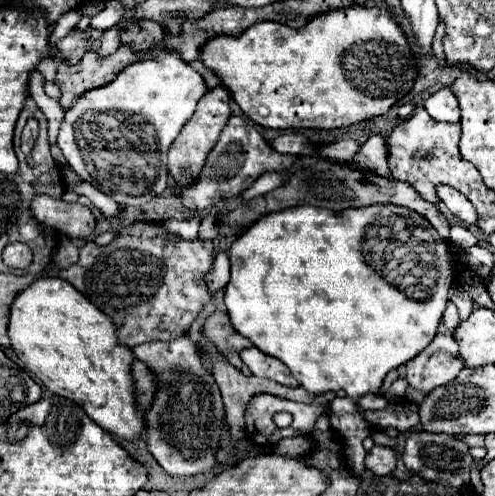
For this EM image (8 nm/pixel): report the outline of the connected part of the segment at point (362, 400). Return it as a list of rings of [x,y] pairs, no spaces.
[[[373,393],[359,397],[356,403],[359,405],[359,407],[361,407],[361,410],[363,411],[382,410],[387,407],[387,399],[385,399],[383,395],[373,395]]]

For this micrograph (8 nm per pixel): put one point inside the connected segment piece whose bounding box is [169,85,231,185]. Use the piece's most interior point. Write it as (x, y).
(188, 152)

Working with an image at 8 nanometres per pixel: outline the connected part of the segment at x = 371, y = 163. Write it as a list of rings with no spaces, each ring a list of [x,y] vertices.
[[[373,133],[359,149],[359,153],[353,157],[353,165],[371,173],[377,173],[381,177],[389,177],[387,167],[387,149],[385,149],[385,137],[381,133]]]

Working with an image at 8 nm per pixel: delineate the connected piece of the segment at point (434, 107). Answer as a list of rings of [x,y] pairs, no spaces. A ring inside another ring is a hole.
[[[443,87],[437,93],[433,93],[425,101],[425,109],[437,121],[459,123],[459,103],[457,103],[457,97],[451,93],[449,87]]]

